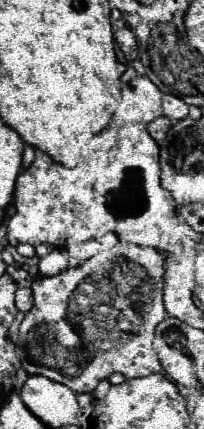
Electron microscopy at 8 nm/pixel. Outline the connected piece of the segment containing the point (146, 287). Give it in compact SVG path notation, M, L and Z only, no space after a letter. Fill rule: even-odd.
M117 246L115 250L111 252L99 252L97 256L89 258L87 262L83 262L81 266L77 268L69 268L57 276L49 276L49 278L37 278L31 286L33 290L33 308L29 312L25 312L25 318L21 322L21 328L19 328L19 338L17 338L17 358L21 362L21 368L27 372L27 374L39 374L39 376L45 376L53 382L59 382L67 388L71 388L75 394L91 394L99 382L107 380L111 374L119 372L123 378L133 378L133 376L149 376L149 374L155 374L155 372L163 372L163 366L153 350L153 336L155 336L155 326L165 318L165 310L163 310L163 302L161 302L161 286L163 286L163 280L161 280L161 260L163 256L151 248L139 248L139 246ZM121 288L121 310L117 308L117 292Z

